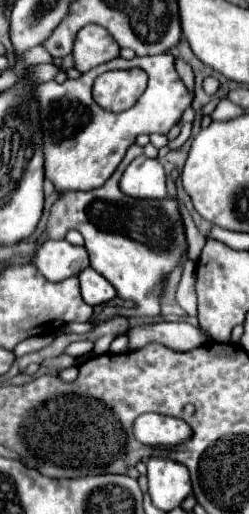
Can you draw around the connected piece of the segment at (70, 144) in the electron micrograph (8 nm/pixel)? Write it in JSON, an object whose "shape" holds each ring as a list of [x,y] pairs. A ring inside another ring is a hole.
{"shape":[[[158,54],[158,56],[134,56],[132,60],[124,60],[124,58],[114,58],[106,64],[100,64],[98,68],[82,74],[76,80],[66,80],[62,84],[58,82],[44,82],[32,88],[32,96],[38,104],[40,110],[40,124],[42,124],[42,150],[44,150],[44,178],[50,180],[56,188],[58,194],[66,192],[66,190],[92,190],[98,188],[106,182],[106,178],[110,178],[110,174],[116,170],[116,166],[120,164],[122,156],[126,154],[126,150],[134,144],[138,134],[168,134],[168,130],[182,118],[182,112],[192,104],[192,96],[188,94],[186,86],[182,84],[182,80],[178,78],[176,70],[174,70],[174,56],[172,54]],[[138,66],[148,74],[148,88],[144,90],[144,94],[138,98],[138,102],[124,112],[112,114],[102,110],[94,100],[92,100],[92,82],[98,74],[108,72],[108,70],[124,70],[124,68],[132,68]]]}

